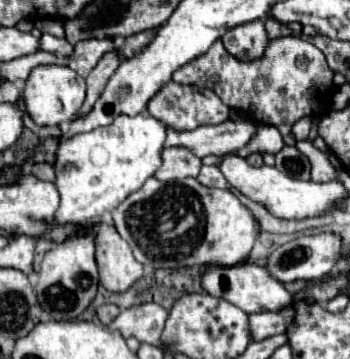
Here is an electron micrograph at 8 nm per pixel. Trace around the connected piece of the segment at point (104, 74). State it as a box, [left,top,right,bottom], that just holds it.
[77,52,121,116]

